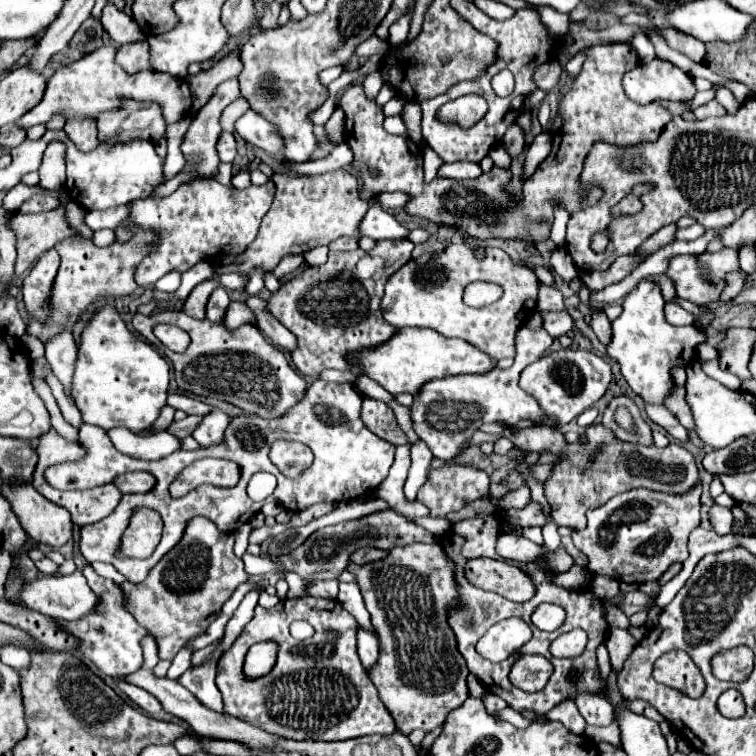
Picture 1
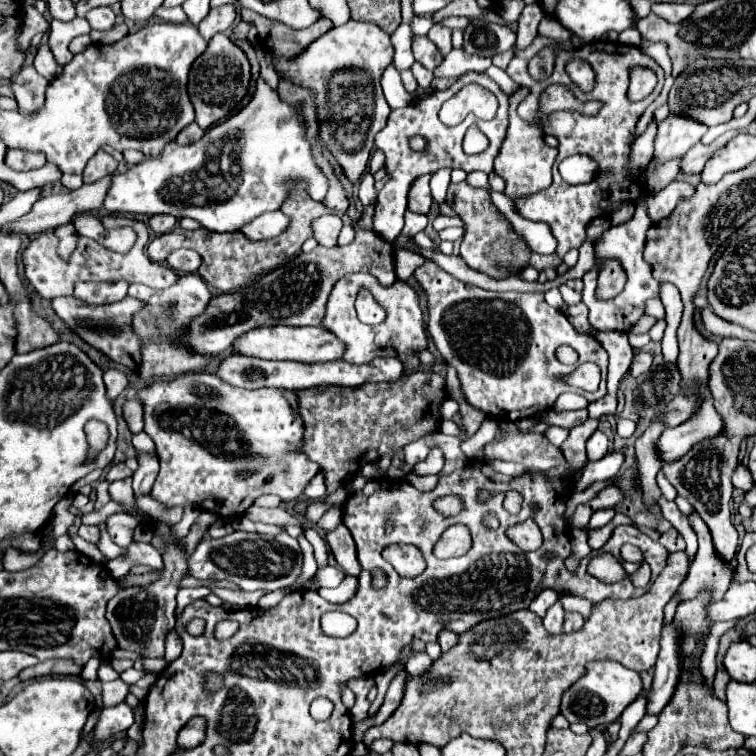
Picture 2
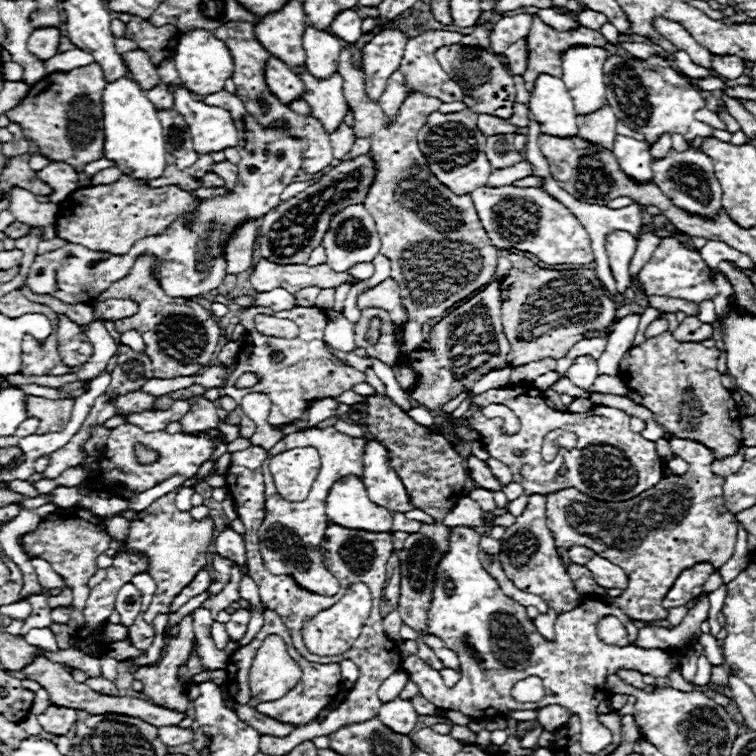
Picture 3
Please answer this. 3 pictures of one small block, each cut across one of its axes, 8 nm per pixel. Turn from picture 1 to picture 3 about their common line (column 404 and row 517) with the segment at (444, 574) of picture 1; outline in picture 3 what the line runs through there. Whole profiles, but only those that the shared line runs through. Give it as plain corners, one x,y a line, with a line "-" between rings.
672,438
670,448
676,456
684,458
690,464
688,472
682,476
664,472
664,480
660,480
656,488
650,488
648,492
642,492
632,500
602,502
602,500
584,496
576,488
564,488
560,492
552,492
546,496
548,528
552,530
552,536
556,536
556,548
560,548
560,558
564,560
564,566
568,568
570,563
568,550
576,544
584,544
586,548
592,548
596,554
604,556
606,560
612,560
612,564
624,568
630,580
628,588
618,598
604,596
604,600
624,610
624,614
630,616
632,620
640,620
640,622
664,620
668,616
668,610
660,602
674,586
674,580
686,568
692,568
694,564
700,564
700,562
710,562
714,570
718,570
732,556
734,544
736,544
736,518
726,510
722,500
724,478
712,472
714,454
700,442
680,440
680,438

